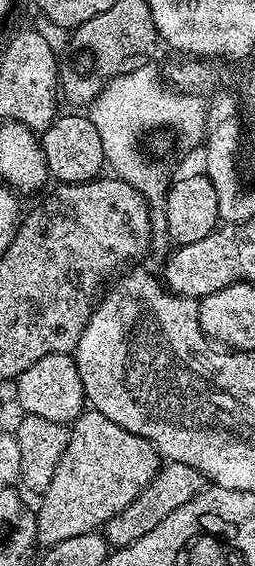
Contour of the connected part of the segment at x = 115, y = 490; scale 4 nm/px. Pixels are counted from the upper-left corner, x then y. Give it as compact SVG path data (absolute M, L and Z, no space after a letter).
M92 409L84 410L70 426L65 451L58 460L53 480L41 495L40 505L37 505L36 542L46 547L69 539L70 536L98 530L107 523L109 518L112 518L118 511L124 510L137 497L140 491L152 481L160 464L159 454L147 440L117 426L117 423L100 412Z

